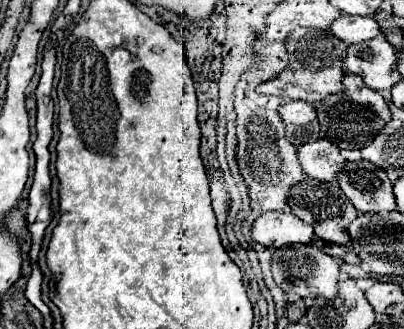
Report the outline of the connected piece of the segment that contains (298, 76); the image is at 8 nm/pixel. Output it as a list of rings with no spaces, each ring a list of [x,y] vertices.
[[[299,27],[287,37],[287,51],[289,51],[289,67],[277,75],[275,79],[269,79],[257,87],[257,93],[261,95],[277,95],[283,101],[287,99],[301,99],[309,103],[319,103],[327,95],[343,95],[343,59],[347,57],[347,45],[337,39],[329,29],[305,29]]]

